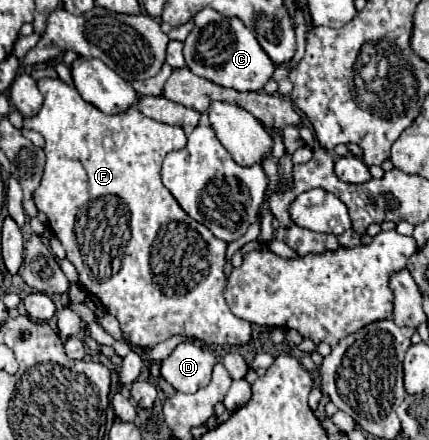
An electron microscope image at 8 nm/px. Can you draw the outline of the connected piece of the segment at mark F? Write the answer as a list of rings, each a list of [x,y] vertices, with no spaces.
[[[42,78],[42,80],[38,80],[38,88],[40,88],[40,92],[44,96],[44,104],[42,104],[42,108],[40,108],[40,112],[36,116],[26,116],[24,122],[22,122],[22,128],[36,130],[46,140],[46,146],[44,146],[46,166],[44,166],[42,184],[34,192],[34,202],[36,202],[38,210],[46,214],[50,230],[62,242],[62,246],[66,250],[66,258],[74,264],[74,268],[78,272],[78,282],[84,286],[84,290],[90,296],[94,296],[94,298],[100,300],[100,304],[104,306],[104,310],[108,314],[112,314],[112,316],[118,318],[124,340],[126,342],[132,342],[136,346],[144,346],[144,348],[150,348],[150,346],[154,346],[154,344],[158,344],[162,340],[168,340],[172,336],[190,336],[190,338],[202,340],[208,346],[212,346],[212,344],[230,344],[230,346],[242,346],[242,344],[246,344],[250,340],[252,328],[250,328],[250,324],[246,320],[240,320],[240,318],[236,318],[230,312],[230,308],[228,308],[228,304],[224,300],[224,294],[222,294],[222,290],[226,286],[226,274],[224,274],[226,242],[214,238],[212,232],[204,224],[192,220],[178,206],[178,202],[174,200],[174,196],[170,194],[170,190],[160,180],[160,166],[162,166],[164,156],[168,152],[172,152],[172,150],[180,150],[180,148],[186,146],[186,134],[184,134],[184,130],[178,128],[178,126],[170,126],[170,124],[156,122],[156,120],[144,116],[138,108],[130,108],[128,112],[114,114],[114,116],[102,114],[96,106],[84,102],[82,96],[76,92],[74,86],[68,86],[62,80],[58,80],[58,78]]]

